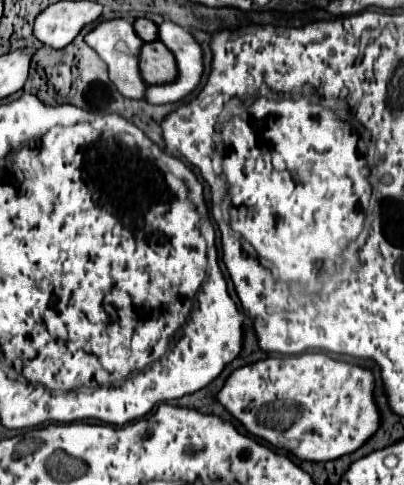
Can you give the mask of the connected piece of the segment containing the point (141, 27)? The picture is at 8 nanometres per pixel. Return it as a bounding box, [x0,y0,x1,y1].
[134,19,158,41]

